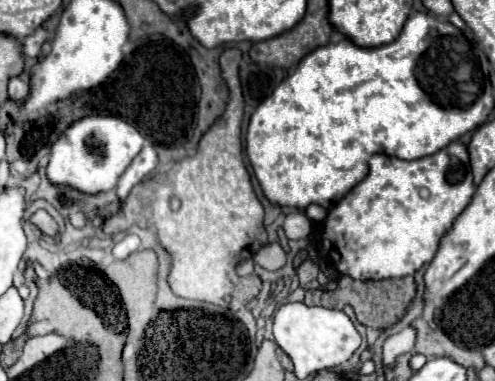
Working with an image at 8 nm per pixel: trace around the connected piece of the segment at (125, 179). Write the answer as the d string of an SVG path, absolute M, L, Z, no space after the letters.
M144 147L144 149L134 157L134 161L132 161L132 165L126 169L126 173L118 179L118 185L116 185L116 195L118 195L118 199L124 201L124 199L130 195L132 187L134 187L136 183L140 183L150 171L154 171L156 163L158 163L158 157L156 157L154 149L152 149L152 147Z

